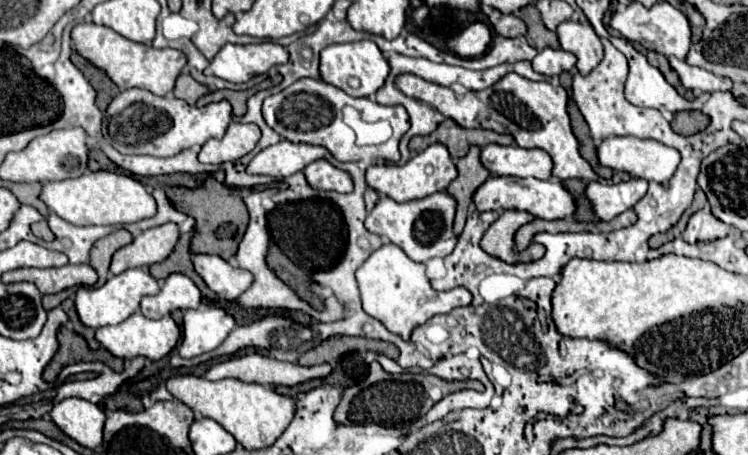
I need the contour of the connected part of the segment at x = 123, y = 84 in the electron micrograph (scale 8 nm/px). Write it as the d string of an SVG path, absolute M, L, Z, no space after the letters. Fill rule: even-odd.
M78 23L72 29L70 37L72 37L72 49L80 57L84 57L88 63L102 69L118 85L118 89L138 87L154 95L168 95L174 87L176 77L186 65L184 53L176 49L154 49L150 45L134 43L120 37L116 31L102 25L94 25L94 23Z

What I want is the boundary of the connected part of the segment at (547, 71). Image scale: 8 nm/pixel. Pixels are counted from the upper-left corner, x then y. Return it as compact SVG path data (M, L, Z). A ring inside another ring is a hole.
M542 49L532 59L532 69L546 77L560 75L562 71L572 71L574 65L576 65L576 57L562 49Z

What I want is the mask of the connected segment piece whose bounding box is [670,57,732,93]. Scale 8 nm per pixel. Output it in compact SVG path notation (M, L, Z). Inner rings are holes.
M670 57L670 67L680 75L680 81L686 89L692 89L698 93L714 93L714 91L730 91L732 89L732 81L728 77L720 77L706 69L692 67L686 61L680 61L676 57Z

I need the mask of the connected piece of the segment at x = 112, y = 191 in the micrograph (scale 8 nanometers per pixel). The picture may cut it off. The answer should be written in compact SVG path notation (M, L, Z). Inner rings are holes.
M92 171L76 179L44 183L40 199L50 211L72 225L124 225L142 221L156 213L156 201L140 181L110 171Z

